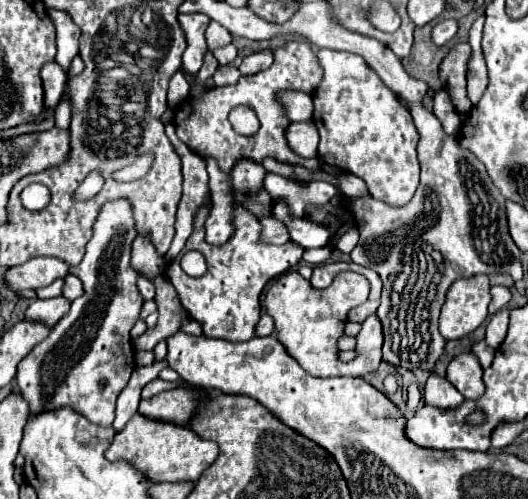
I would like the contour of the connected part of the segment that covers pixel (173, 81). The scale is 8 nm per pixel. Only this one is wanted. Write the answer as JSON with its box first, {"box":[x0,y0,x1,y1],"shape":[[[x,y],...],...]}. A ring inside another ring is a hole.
{"box":[167,71,194,108],"shape":[[[177,71],[169,81],[167,92],[167,105],[169,108],[178,105],[181,101],[187,99],[190,94],[190,84],[194,81],[194,75],[182,75],[182,71]]]}

